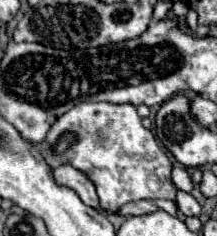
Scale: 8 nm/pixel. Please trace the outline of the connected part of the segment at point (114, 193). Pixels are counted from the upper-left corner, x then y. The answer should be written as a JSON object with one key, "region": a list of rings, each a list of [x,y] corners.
{"region":[[[79,103],[55,121],[45,141],[37,147],[51,167],[71,163],[73,167],[83,171],[95,183],[101,209],[105,209],[107,213],[117,213],[125,203],[135,199],[175,199],[177,189],[171,181],[171,161],[157,145],[153,133],[141,125],[141,117],[133,105]]]}

